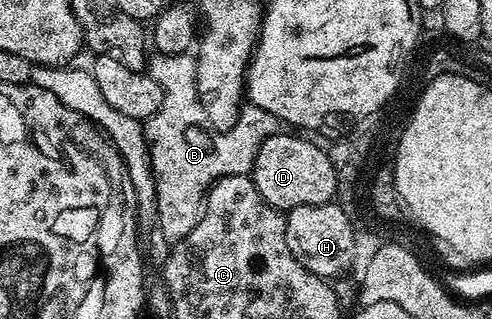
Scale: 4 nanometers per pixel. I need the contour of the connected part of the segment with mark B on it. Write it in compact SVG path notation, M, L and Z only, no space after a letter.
M155 53L148 58L145 68L163 90L161 109L146 120L145 128L156 183L157 231L170 241L193 233L197 221L203 216L207 192L212 185L226 175L250 175L257 149L281 131L279 119L273 117L273 113L250 105L240 110L234 129L222 133L214 130L207 122L205 109L201 109L196 62L196 56L191 53Z

